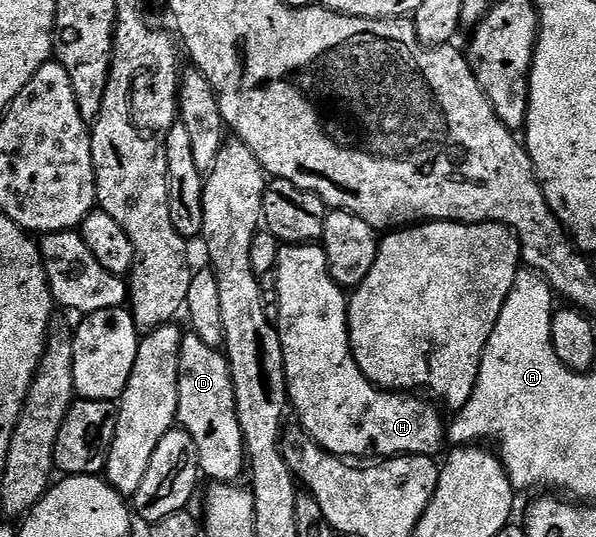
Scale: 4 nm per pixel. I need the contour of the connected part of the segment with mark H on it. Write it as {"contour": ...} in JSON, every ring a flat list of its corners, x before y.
{"contour":[[292,243,283,245,279,248,279,256,275,262,273,280,275,279,275,299,277,304,277,330,279,340,281,341,281,353,283,354,283,368,287,374,287,393,289,396,290,406,293,408,293,415,299,418,298,426,311,436,311,440,318,447,323,447,330,455,340,457,351,457,347,455,379,455,378,457,394,457,397,455,429,455,438,456,439,446,445,443,445,422,439,416,440,408,434,402,426,398,418,399,415,393,400,393,397,391,384,391,382,387,376,387,361,373,357,361,351,352,351,342,349,341,349,329,347,328,347,304,348,296,344,288,333,281,331,270,327,267,327,255,324,253,322,246,315,243]]}

